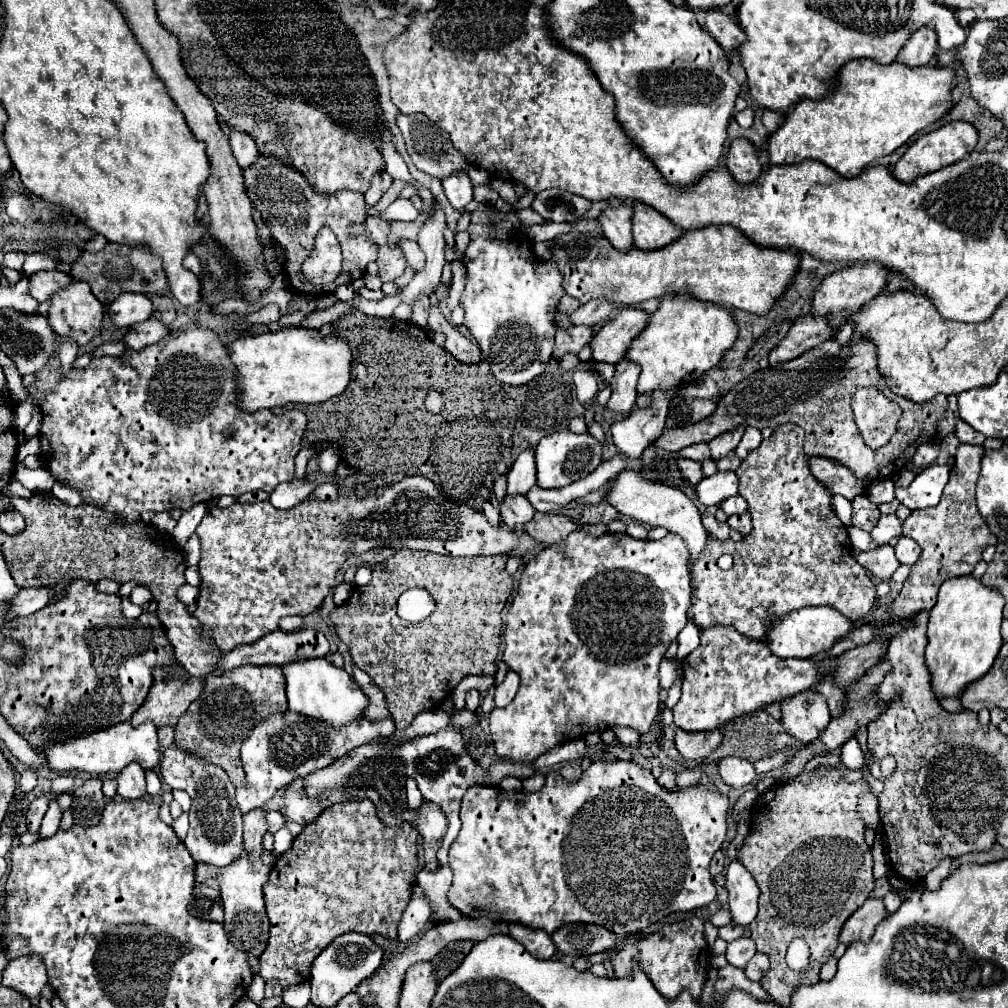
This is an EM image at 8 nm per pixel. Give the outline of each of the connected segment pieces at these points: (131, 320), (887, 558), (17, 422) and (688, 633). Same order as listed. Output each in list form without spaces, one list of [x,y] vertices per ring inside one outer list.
[[[122,294],[110,304],[108,316],[118,328],[130,328],[152,316],[152,302],[144,294]]]
[[[890,544],[878,546],[874,552],[862,552],[854,556],[860,566],[864,566],[870,574],[874,574],[880,580],[890,580],[890,576],[896,572],[900,562],[894,556],[894,548]]]
[[[28,397],[26,401],[20,402],[20,404],[16,406],[14,416],[12,416],[12,424],[14,424],[16,430],[24,430],[24,426],[28,424],[30,414],[32,414],[32,408],[34,408],[33,400],[33,397]]]
[[[688,620],[686,628],[682,628],[682,632],[678,634],[678,644],[680,644],[678,646],[678,654],[676,654],[678,660],[684,660],[692,652],[692,648],[698,646],[698,634],[700,634],[698,624]]]

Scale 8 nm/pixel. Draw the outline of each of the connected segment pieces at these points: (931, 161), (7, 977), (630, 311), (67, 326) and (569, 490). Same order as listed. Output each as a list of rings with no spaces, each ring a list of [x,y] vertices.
[[[950,122],[950,124],[946,124],[946,126],[942,126],[942,128],[934,130],[934,132],[924,134],[922,138],[918,138],[906,150],[906,154],[896,162],[892,174],[900,182],[912,182],[918,176],[924,176],[924,174],[936,172],[936,170],[940,170],[944,166],[960,162],[966,154],[970,154],[974,150],[976,142],[978,142],[978,134],[976,134],[976,130],[974,130],[972,124],[968,124],[968,122]]]
[[[36,954],[12,960],[6,966],[2,976],[2,986],[18,990],[26,998],[40,996],[46,982],[48,982],[48,976],[46,976],[44,962]]]
[[[624,308],[622,312],[618,312],[592,338],[592,358],[598,362],[618,364],[624,358],[632,338],[646,328],[648,320],[648,312],[640,308]]]
[[[72,282],[50,300],[48,322],[60,336],[70,338],[78,346],[86,346],[100,336],[104,306],[92,296],[88,284]]]
[[[614,456],[612,460],[606,460],[600,464],[600,468],[596,468],[594,472],[590,472],[586,478],[572,482],[564,488],[556,488],[556,490],[544,490],[540,486],[532,486],[532,490],[526,494],[526,498],[530,500],[530,504],[544,514],[556,512],[562,506],[568,506],[572,502],[578,502],[582,496],[594,492],[596,488],[600,488],[604,482],[608,482],[610,478],[614,478],[620,470],[624,470],[626,460],[624,456]]]

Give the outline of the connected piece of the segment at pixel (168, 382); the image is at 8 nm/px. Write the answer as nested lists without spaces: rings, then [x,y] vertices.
[[[178,330],[178,332],[172,332],[170,336],[166,336],[162,342],[156,342],[156,344],[152,344],[152,346],[142,348],[140,352],[128,348],[128,350],[126,350],[122,356],[118,356],[118,358],[114,358],[114,356],[92,358],[92,362],[90,362],[86,368],[72,368],[72,370],[70,370],[50,392],[46,392],[44,398],[42,398],[42,402],[40,402],[40,410],[42,410],[42,428],[40,428],[40,434],[38,434],[38,438],[40,438],[40,454],[38,454],[38,458],[40,458],[42,466],[54,476],[56,482],[74,488],[74,490],[82,496],[84,504],[92,504],[92,506],[98,506],[98,508],[102,508],[102,510],[106,510],[106,512],[112,512],[120,522],[128,522],[128,524],[130,524],[130,522],[138,522],[138,520],[140,520],[140,514],[142,514],[144,510],[148,510],[148,512],[170,512],[170,510],[176,508],[176,506],[178,506],[180,510],[188,510],[188,508],[192,508],[192,506],[198,504],[198,502],[208,502],[208,500],[218,498],[218,496],[224,496],[224,494],[242,496],[242,494],[254,492],[254,490],[272,492],[278,484],[290,482],[290,480],[292,480],[292,476],[294,476],[294,456],[296,456],[298,450],[300,450],[300,440],[302,440],[304,430],[306,430],[306,416],[304,416],[302,410],[292,408],[292,410],[286,410],[284,414],[278,414],[278,416],[276,416],[276,414],[272,414],[270,410],[260,410],[260,412],[248,414],[248,412],[244,412],[244,410],[240,410],[240,408],[236,406],[236,384],[234,384],[234,376],[232,376],[232,364],[230,364],[230,360],[228,360],[226,346],[218,340],[218,336],[216,336],[212,330]]]

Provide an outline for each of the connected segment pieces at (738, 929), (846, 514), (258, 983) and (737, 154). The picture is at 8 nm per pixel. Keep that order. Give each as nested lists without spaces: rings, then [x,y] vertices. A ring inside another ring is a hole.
[[[724,926],[718,932],[718,938],[726,940],[726,942],[732,942],[732,940],[736,940],[740,936],[744,936],[744,928],[742,926]]]
[[[832,496],[832,510],[836,512],[836,516],[844,522],[844,526],[850,526],[850,514],[852,514],[852,506],[844,496]]]
[[[254,976],[254,980],[252,980],[252,984],[250,984],[250,988],[248,988],[246,994],[250,996],[250,1000],[254,1000],[256,1004],[260,1004],[264,1000],[264,980],[260,976]]]
[[[738,138],[730,144],[730,152],[726,156],[726,166],[740,184],[754,182],[762,172],[762,164],[758,160],[756,148],[744,138]]]

